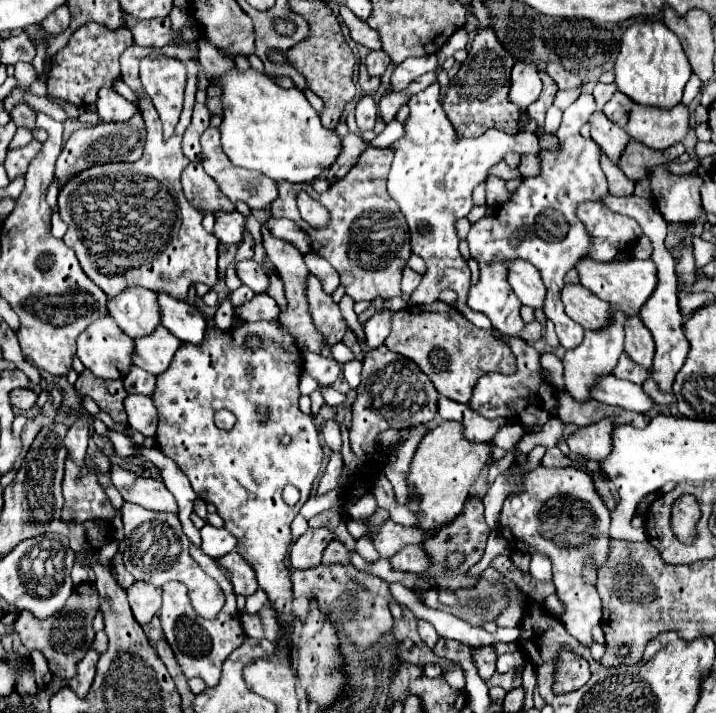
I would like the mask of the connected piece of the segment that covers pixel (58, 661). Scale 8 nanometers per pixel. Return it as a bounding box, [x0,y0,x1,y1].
[14,582,100,678]

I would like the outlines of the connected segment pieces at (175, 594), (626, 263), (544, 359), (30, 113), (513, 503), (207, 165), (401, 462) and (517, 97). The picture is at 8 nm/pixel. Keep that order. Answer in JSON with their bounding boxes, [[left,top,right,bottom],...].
[[160,544,244,688],[576,256,656,316],[540,353,564,387],[12,104,36,130],[500,466,610,646],[202,128,278,210],[384,420,436,504],[510,62,542,110]]

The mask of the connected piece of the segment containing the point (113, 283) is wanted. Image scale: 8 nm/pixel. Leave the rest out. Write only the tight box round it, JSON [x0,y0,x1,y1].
[58,46,218,300]

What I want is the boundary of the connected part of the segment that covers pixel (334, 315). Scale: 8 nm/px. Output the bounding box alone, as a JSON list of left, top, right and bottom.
[306,274,348,346]

